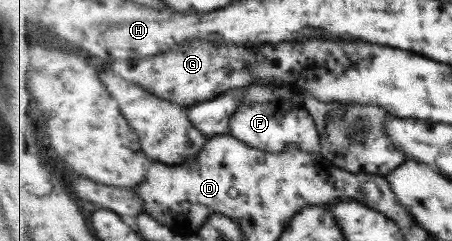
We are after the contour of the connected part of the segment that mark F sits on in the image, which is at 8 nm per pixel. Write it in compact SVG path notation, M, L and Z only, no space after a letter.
M243 100L237 108L237 112L231 116L230 133L248 146L263 152L277 153L287 150L291 146L316 154L321 154L323 151L320 131L317 131L313 115L299 105Z

